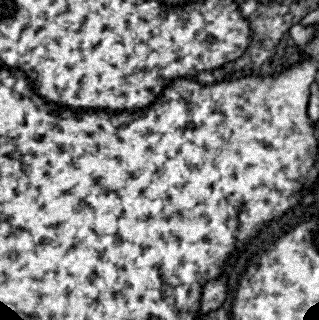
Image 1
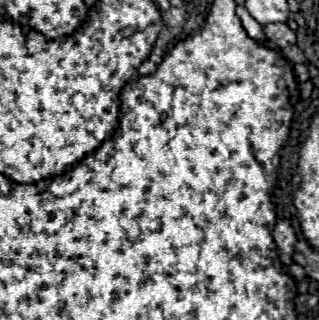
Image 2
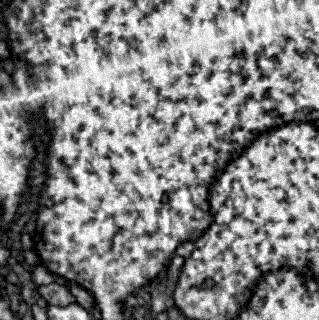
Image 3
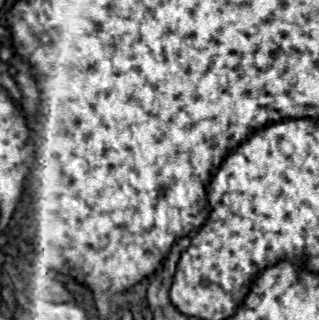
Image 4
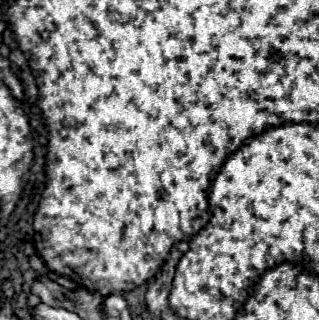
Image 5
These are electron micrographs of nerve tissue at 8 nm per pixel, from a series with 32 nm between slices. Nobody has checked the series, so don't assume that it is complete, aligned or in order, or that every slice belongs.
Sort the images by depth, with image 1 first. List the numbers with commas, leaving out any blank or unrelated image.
1, 2, 3, 4, 5

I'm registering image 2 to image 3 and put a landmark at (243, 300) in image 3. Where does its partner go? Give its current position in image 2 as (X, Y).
(93, 12)

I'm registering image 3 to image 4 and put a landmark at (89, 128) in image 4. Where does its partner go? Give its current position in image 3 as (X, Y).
(93, 131)

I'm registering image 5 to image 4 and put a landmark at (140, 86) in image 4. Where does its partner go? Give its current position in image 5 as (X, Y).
(139, 90)

